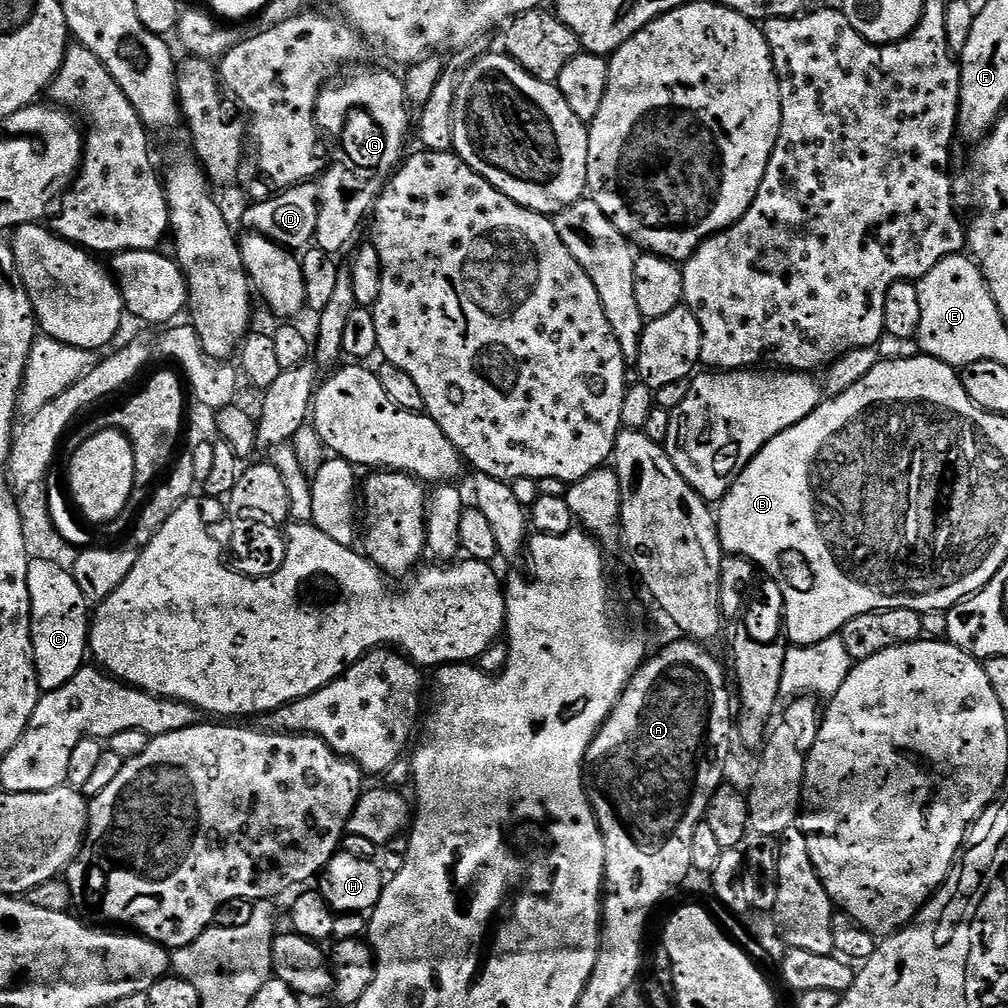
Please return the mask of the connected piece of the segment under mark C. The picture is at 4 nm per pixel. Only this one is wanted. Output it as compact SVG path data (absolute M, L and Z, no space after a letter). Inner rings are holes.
M33 559L29 563L28 589L32 607L32 661L36 664L36 677L40 683L41 693L53 692L66 682L70 682L70 678L74 678L74 674L78 674L78 670L85 667L86 657L90 652L90 605L84 599L82 590L78 590L78 582L74 582L71 571L63 569L54 561Z

